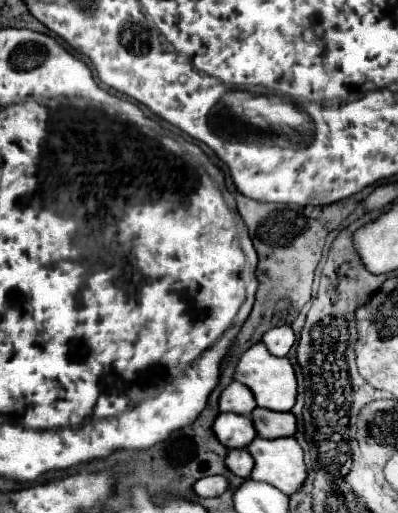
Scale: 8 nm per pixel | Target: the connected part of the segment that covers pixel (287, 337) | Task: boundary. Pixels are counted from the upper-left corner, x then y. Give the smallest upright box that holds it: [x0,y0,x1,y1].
[263,326,295,356]

